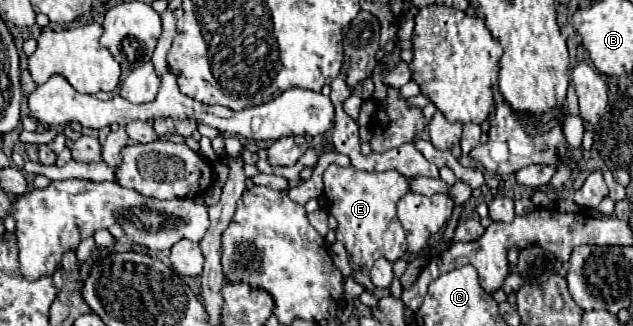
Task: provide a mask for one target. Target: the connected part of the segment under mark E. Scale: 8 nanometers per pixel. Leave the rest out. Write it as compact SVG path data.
M330 164L324 172L324 196L328 200L328 212L338 220L336 238L346 246L352 262L362 270L368 270L376 258L384 256L388 262L396 262L406 254L406 234L396 216L398 200L410 192L410 180L396 170L388 172L364 172L354 166L342 168Z

